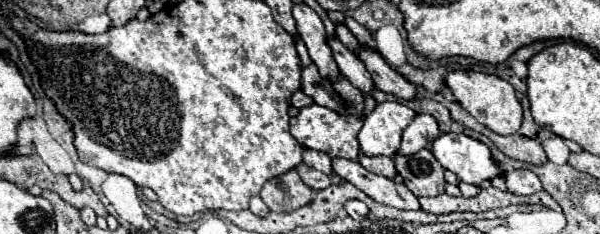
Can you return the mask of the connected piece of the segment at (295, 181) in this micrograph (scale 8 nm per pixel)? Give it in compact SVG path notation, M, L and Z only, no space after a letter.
M289 171L267 181L261 189L261 199L271 211L289 213L311 201L311 189L299 179L297 171Z

